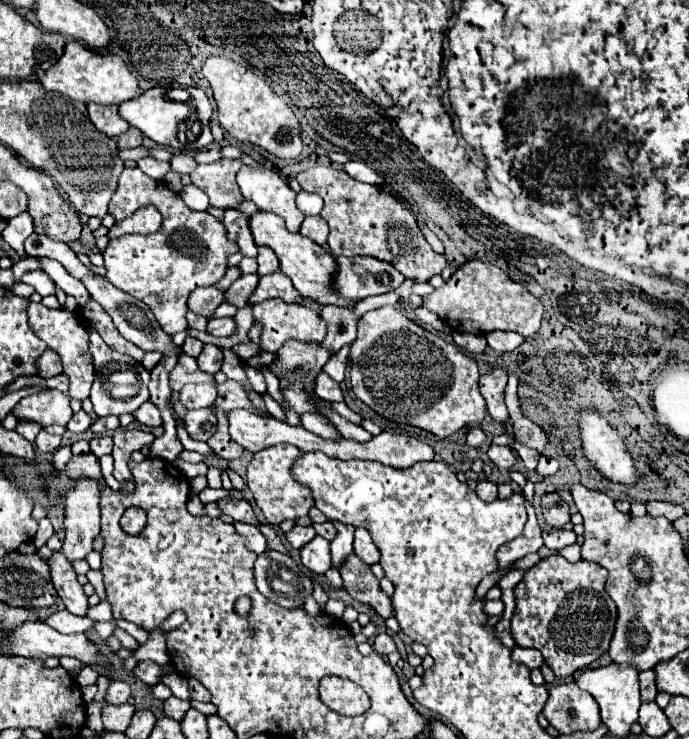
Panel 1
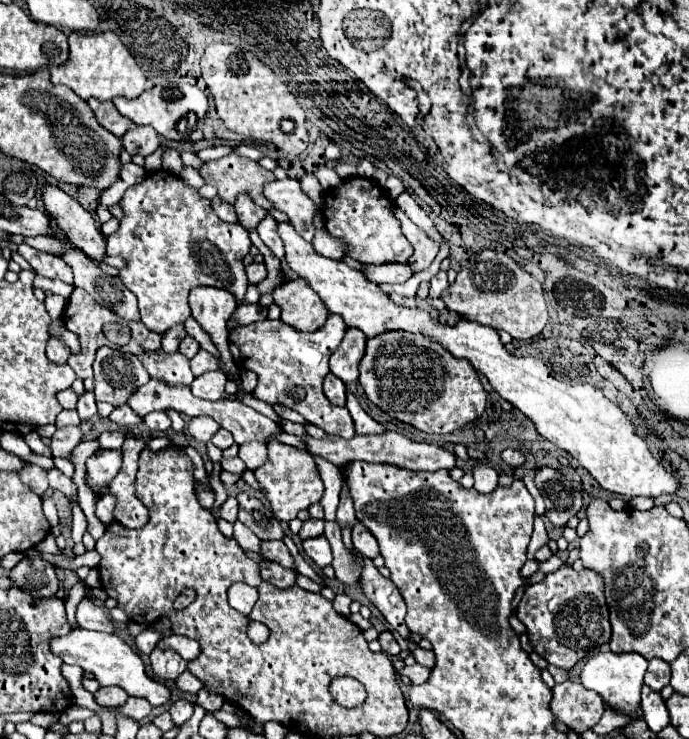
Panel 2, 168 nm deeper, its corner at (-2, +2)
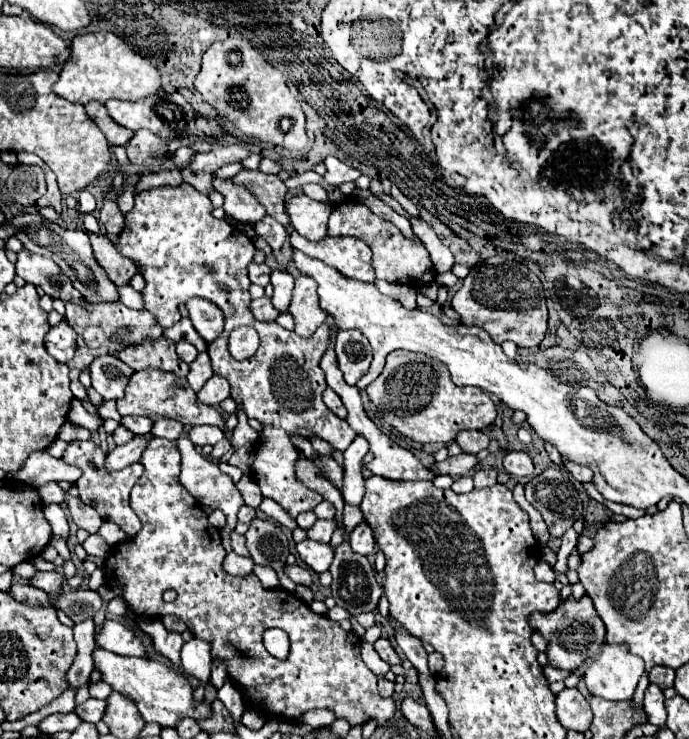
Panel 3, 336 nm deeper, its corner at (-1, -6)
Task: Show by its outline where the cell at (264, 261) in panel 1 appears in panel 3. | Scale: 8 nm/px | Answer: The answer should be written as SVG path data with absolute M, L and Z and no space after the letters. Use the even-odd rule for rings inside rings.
M268 215L264 217L264 221L260 221L260 225L254 225L254 229L260 237L266 239L266 243L272 247L272 251L280 251L280 247L286 241L286 229Z

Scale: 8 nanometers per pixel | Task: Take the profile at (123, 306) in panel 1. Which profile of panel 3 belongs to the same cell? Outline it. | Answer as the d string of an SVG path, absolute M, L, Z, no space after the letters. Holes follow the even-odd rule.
M38 213L16 215L10 221L6 221L4 225L16 229L14 237L20 239L24 249L28 249L30 253L38 253L42 257L52 259L60 267L60 271L66 277L72 279L74 287L80 289L80 293L84 295L84 299L88 299L88 303L116 303L116 301L120 301L118 287L108 279L104 269L100 269L100 265L92 257L92 247L90 247L88 235L84 231L80 231L80 229L66 229L66 227L54 223L54 221L44 219Z

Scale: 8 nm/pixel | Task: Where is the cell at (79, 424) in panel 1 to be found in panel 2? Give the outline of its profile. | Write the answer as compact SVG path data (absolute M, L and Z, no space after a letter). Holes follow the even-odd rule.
M85 391L81 397L79 397L79 403L77 403L77 413L83 421L91 419L95 413L97 413L97 401L93 397L93 391Z

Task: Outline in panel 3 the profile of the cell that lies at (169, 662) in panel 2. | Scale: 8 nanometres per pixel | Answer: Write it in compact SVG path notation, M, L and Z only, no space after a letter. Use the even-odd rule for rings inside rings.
M138 619L140 623L140 629L148 635L154 637L154 649L156 653L164 655L174 667L180 665L180 649L182 649L182 635L180 633L172 633L172 631L166 631L162 621L156 619L156 621L144 621L144 619Z

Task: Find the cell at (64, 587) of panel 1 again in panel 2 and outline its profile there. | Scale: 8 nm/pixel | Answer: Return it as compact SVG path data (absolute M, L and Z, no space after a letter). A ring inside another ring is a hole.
M83 599L77 607L77 621L83 629L91 631L103 631L103 633L115 633L115 623L109 617L109 611L93 603L91 599Z

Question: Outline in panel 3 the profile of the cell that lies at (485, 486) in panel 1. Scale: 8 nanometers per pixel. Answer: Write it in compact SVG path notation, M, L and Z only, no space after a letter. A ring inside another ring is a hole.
M478 469L472 479L474 479L474 487L482 489L482 487L492 487L496 483L496 471L494 469Z

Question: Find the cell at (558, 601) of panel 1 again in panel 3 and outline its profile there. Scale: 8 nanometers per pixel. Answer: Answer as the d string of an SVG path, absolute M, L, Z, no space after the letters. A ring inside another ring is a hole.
M588 595L580 599L568 597L560 601L560 605L550 613L532 613L528 617L528 623L534 631L538 631L548 641L546 657L550 665L562 671L574 671L586 659L594 659L600 653L600 647L604 645L604 639L606 639L606 627L598 617L592 605L592 599Z

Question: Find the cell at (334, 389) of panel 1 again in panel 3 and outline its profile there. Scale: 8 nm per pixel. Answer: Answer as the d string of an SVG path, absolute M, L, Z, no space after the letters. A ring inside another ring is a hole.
M326 387L326 391L324 391L324 403L326 403L326 407L328 407L332 413L336 413L340 419L346 419L346 409L344 409L340 397L338 397L330 387Z

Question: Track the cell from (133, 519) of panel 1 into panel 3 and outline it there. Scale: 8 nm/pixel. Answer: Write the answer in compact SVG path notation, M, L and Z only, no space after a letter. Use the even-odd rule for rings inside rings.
M90 440L70 441L68 447L66 447L66 453L62 455L62 461L68 463L68 465L78 467L82 471L82 477L76 481L76 487L80 491L80 499L86 505L94 507L102 519L116 523L128 537L132 537L140 529L140 519L130 507L130 489L138 481L138 477L144 473L144 467L142 467L142 463L132 463L122 471L106 473L106 469L103 467L106 453L100 447L95 446L97 445Z

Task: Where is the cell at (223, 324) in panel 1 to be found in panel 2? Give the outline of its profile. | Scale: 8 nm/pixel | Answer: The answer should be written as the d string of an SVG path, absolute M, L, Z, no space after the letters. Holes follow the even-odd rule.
M243 303L237 307L231 321L253 323L253 321L263 321L263 319L267 319L267 307L263 307L259 303Z

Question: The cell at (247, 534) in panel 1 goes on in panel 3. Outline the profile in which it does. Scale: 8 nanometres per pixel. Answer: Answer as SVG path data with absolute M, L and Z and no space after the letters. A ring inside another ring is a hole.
M284 565L284 573L296 583L296 585L312 585L312 577L306 569L300 565Z

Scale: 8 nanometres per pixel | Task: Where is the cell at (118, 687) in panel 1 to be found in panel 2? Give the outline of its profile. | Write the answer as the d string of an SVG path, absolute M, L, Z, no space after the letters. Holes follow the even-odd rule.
M101 687L97 693L95 693L95 701L101 705L101 707L119 707L127 701L127 693L123 689L117 689L117 687Z

